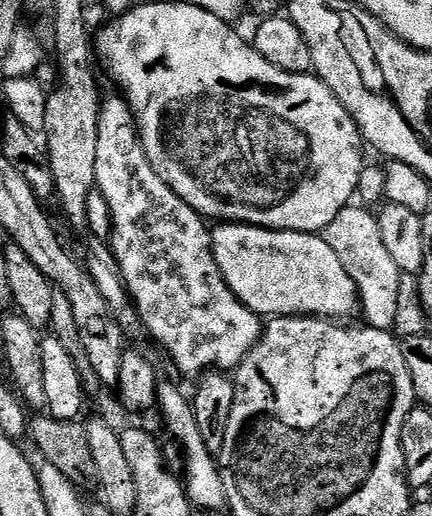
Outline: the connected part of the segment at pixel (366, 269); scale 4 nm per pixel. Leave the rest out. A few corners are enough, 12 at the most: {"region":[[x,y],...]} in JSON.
{"region":[[351,203],[321,238],[357,285],[368,326],[392,330],[403,274],[376,214]]}

